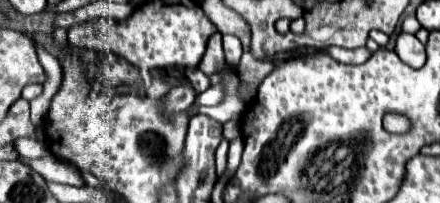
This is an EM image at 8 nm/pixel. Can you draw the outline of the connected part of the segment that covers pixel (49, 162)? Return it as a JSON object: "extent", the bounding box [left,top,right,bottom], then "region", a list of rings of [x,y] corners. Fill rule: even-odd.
{"extent":[17,155,83,187],"region":[[[17,155],[17,161],[27,163],[31,169],[39,171],[39,175],[43,175],[47,181],[67,183],[67,185],[77,185],[77,187],[83,185],[83,179],[81,179],[81,173],[77,171],[77,167],[57,159],[53,155],[45,155],[39,159],[25,159],[25,157]]]}

